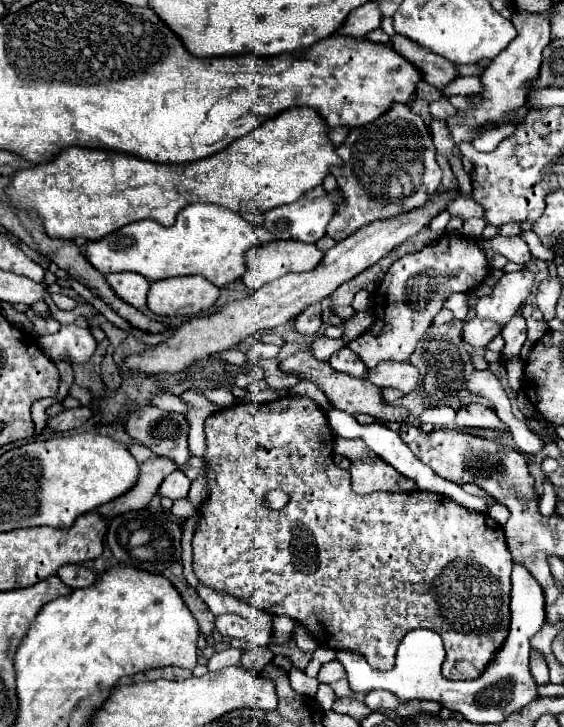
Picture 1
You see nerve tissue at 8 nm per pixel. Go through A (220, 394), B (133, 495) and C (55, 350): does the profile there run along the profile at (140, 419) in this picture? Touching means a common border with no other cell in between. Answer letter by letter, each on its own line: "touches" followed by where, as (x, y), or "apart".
A: apart
B: touches (167, 457)
C: apart

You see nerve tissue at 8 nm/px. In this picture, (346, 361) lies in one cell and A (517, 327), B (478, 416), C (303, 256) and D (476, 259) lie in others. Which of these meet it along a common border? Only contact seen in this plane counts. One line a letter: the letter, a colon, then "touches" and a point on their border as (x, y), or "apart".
A: apart
B: apart
C: apart
D: touches (358, 356)

